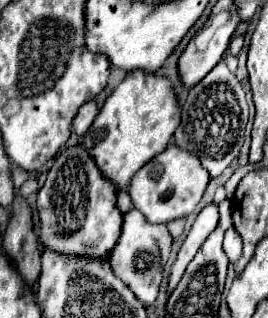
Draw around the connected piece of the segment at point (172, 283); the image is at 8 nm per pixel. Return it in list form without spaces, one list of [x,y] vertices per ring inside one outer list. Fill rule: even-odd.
[[[209,204],[209,206],[205,206],[205,208],[199,212],[199,216],[197,216],[197,220],[193,222],[191,232],[187,234],[187,238],[185,238],[185,242],[183,242],[179,254],[177,254],[177,260],[175,260],[175,264],[173,264],[173,268],[171,268],[167,294],[171,294],[171,292],[175,290],[175,286],[179,284],[179,280],[181,280],[185,268],[187,268],[187,264],[195,258],[195,254],[197,254],[197,250],[201,248],[201,244],[205,242],[205,238],[217,228],[217,222],[219,222],[219,210],[217,210],[215,204]]]

